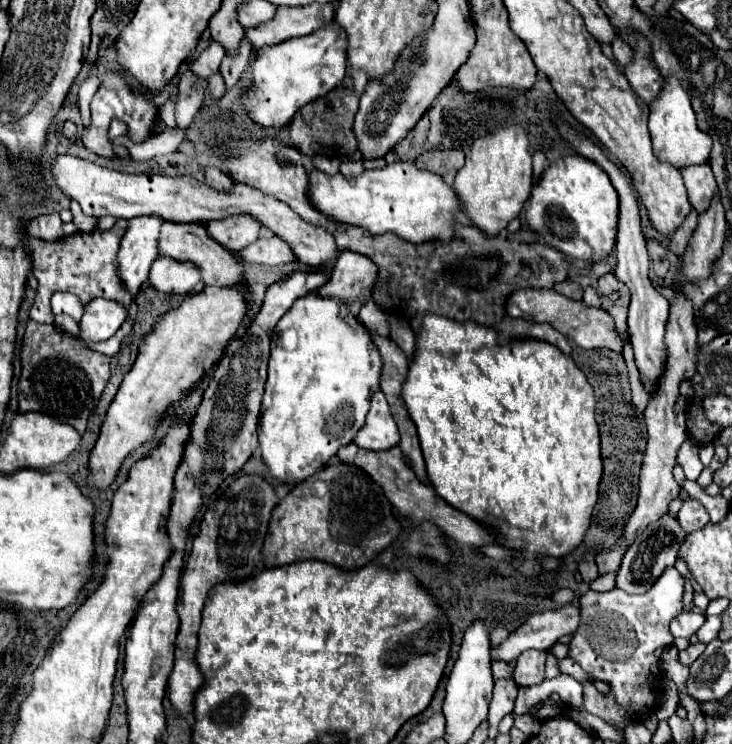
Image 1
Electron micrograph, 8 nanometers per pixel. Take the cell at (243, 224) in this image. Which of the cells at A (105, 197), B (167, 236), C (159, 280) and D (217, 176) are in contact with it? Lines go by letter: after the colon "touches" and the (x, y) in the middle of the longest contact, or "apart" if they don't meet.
A: touches (234, 215)
B: touches (215, 240)
C: apart
D: apart

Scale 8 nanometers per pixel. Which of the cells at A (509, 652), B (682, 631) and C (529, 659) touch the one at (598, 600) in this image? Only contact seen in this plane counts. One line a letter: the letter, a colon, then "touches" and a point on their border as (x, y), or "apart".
A: touches (579, 617)
B: touches (669, 624)
C: apart

